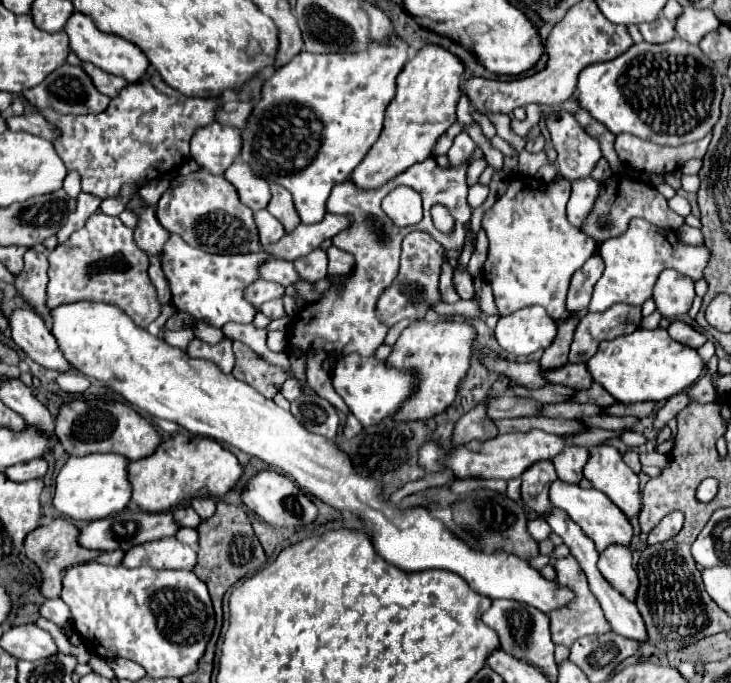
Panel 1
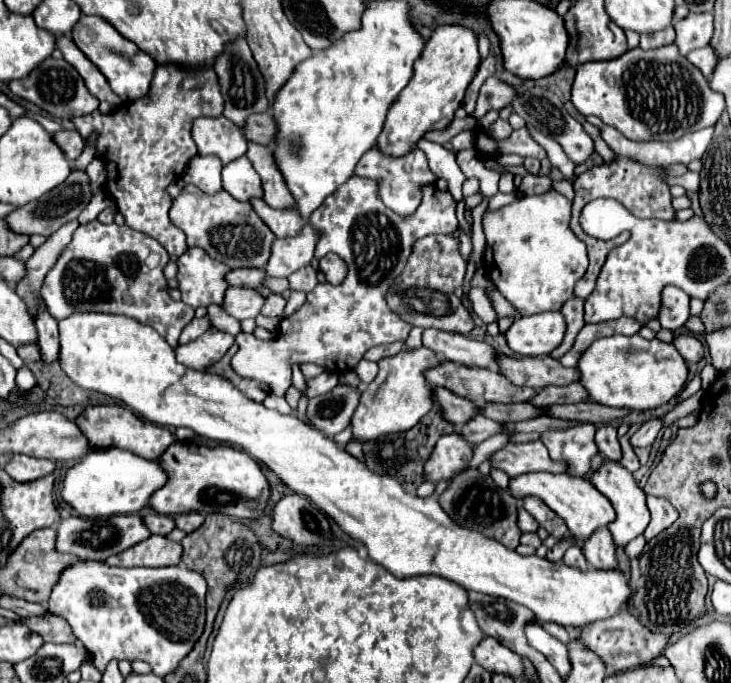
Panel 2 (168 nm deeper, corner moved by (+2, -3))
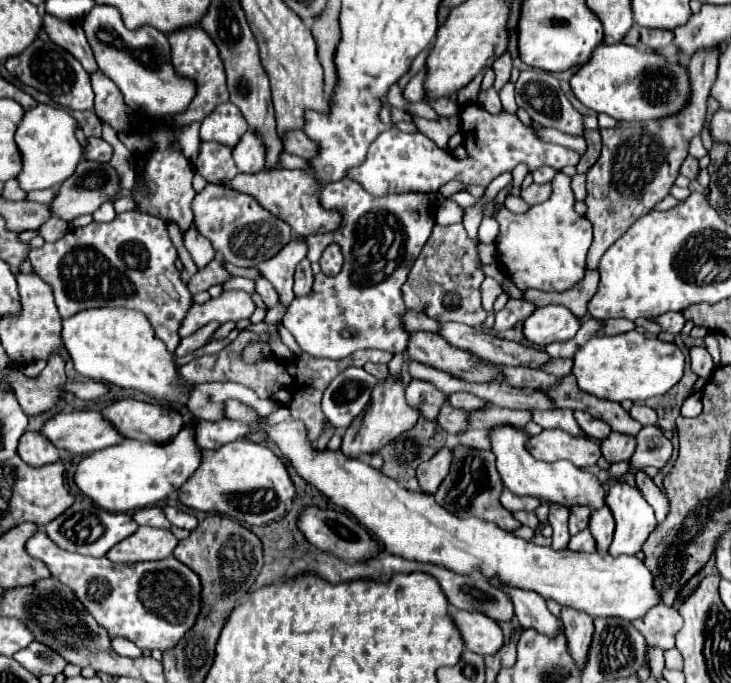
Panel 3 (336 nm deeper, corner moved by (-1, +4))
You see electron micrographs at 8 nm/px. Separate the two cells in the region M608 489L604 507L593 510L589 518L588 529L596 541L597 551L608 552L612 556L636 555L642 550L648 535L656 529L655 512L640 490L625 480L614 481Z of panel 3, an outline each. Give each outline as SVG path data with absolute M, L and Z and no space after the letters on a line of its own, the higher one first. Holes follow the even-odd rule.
M625 480L614 481L608 486L608 489L605 505L610 508L615 520L614 539L608 553L612 554L612 556L636 555L642 550L648 535L656 529L655 512L644 496L642 496L640 490L635 488L635 485L630 486Z
M608 506L592 511L588 529L596 541L597 551L608 552L615 532L615 520Z

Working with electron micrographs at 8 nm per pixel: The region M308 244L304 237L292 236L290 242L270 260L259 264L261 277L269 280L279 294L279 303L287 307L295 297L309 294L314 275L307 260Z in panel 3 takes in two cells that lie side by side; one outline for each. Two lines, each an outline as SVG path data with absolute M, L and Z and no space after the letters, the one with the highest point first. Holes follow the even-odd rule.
M292 236L290 242L270 260L259 264L257 270L261 277L269 280L279 294L279 303L287 307L295 298L293 292L293 276L296 267L304 261L308 254L308 244L304 237Z
M305 259L296 267L293 276L293 292L295 297L309 294L313 285L314 275L312 273L310 260Z

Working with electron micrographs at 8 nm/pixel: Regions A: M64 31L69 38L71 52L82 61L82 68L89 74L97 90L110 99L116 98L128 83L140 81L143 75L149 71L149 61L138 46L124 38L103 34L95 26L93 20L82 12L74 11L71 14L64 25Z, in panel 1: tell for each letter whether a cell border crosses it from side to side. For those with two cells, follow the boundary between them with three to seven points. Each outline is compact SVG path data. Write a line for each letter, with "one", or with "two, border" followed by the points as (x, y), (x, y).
A: two, border (82, 63), (90, 62), (109, 73), (121, 76), (127, 83)

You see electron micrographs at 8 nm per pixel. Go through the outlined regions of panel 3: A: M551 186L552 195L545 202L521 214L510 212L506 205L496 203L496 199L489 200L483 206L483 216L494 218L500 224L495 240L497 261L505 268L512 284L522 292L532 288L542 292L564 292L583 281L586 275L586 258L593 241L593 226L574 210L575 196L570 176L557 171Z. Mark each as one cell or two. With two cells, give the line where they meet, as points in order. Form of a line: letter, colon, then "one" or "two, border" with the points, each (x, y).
A: one

